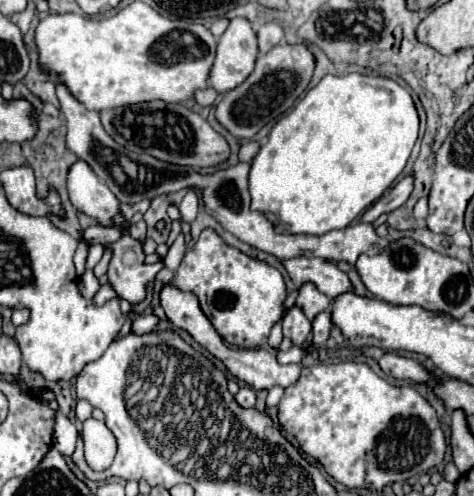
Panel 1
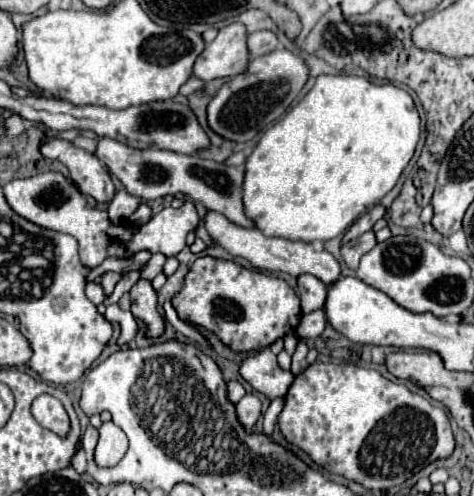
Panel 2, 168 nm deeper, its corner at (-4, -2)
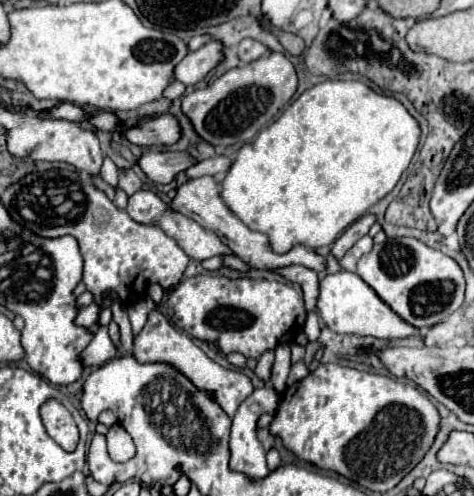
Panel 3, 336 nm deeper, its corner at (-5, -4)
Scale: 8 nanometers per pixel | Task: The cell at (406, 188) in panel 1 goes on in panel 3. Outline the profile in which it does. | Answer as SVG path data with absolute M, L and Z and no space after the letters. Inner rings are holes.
M365 214L365 216L361 216L357 222L353 222L353 224L335 240L335 244L333 244L333 248L331 248L331 254L335 256L335 260L341 260L343 254L345 254L361 236L365 236L365 234L369 232L369 228L371 228L373 222L375 222L375 216L373 216L373 214Z

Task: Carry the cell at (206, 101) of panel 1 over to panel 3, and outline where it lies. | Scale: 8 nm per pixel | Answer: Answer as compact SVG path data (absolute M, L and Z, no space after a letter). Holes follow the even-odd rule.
M171 80L169 86L163 90L163 96L169 98L169 100L175 100L175 98L179 98L183 92L185 92L185 86L183 86L181 82L177 82L177 80Z

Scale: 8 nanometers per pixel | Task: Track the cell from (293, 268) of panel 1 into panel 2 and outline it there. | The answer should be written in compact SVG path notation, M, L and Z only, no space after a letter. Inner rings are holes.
M208 212L204 226L208 230L208 234L224 248L228 250L232 256L240 256L252 262L252 266L262 268L262 270L270 270L270 272L286 272L294 278L302 276L302 274L312 274L318 280L322 280L326 286L334 284L340 278L340 264L336 262L336 258L328 252L328 250L320 250L314 248L314 244L308 242L292 242L292 240L284 240L284 238L268 238L264 236L260 230L248 230L242 226L236 226L232 222L228 222L222 214L216 212Z

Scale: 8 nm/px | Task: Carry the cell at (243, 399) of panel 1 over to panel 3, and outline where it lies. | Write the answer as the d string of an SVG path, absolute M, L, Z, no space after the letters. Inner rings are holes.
M265 384L263 388L255 390L237 410L237 414L233 416L233 424L231 424L231 436L229 436L229 450L231 450L231 460L229 460L229 468L233 472L243 472L245 476L249 476L251 480L261 480L265 476L269 476L269 468L265 462L265 450L257 440L257 418L265 412L275 414L279 404L279 396L273 390L271 384Z

